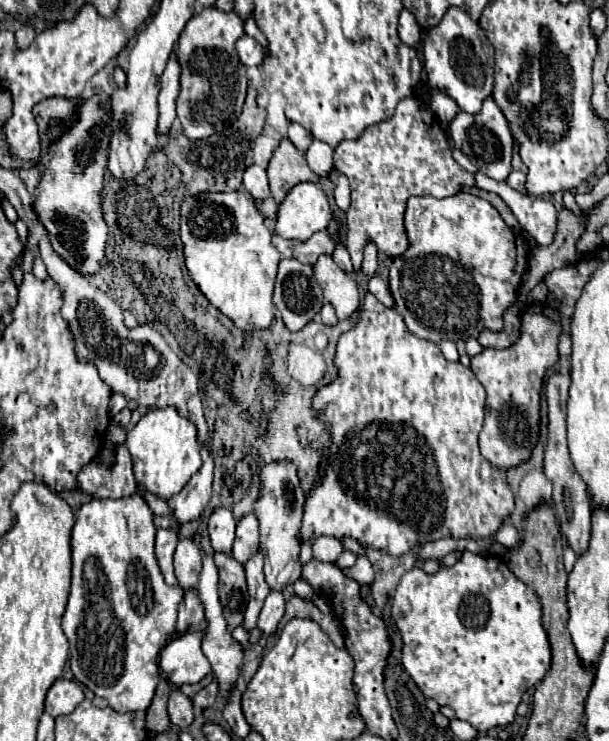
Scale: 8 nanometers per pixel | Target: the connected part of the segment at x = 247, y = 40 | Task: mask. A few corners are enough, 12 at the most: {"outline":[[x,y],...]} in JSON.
{"outline":[[244,34],[235,44],[245,66],[263,62],[263,46]]}

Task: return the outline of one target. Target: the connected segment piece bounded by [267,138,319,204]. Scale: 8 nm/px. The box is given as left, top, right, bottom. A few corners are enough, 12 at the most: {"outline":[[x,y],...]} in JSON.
{"outline":[[285,138],[267,168],[277,204],[293,186],[317,182],[303,154]]}

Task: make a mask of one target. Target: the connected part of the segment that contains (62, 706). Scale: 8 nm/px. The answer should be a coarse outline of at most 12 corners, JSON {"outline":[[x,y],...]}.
{"outline":[[55,680],[45,698],[53,718],[71,714],[83,700],[81,684]]}

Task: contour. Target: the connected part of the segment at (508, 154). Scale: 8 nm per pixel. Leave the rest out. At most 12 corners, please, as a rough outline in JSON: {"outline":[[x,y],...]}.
{"outline":[[493,100],[459,112],[449,136],[481,174],[509,176],[515,138]]}

